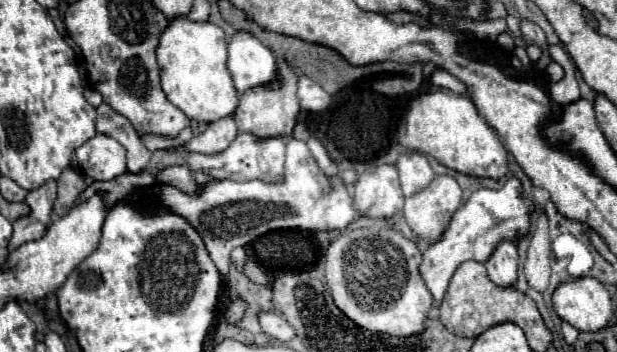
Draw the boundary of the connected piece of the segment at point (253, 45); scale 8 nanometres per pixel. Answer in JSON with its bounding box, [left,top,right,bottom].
[227,30,279,94]

